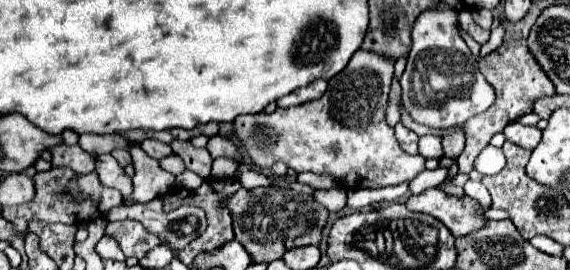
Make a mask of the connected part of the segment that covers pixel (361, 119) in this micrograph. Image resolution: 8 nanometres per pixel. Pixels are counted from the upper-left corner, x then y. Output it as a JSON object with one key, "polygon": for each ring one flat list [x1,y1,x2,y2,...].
{"polygon":[[360,49,350,59,348,67,344,67,342,73,334,75,328,81,328,89,322,95,322,99,318,101,314,99,310,103,302,103,296,107,288,107,288,109,276,109,270,115,266,113,240,115,234,121,234,133,246,147,254,165,262,169,272,167,276,161,284,161,296,173,302,173,302,171,330,173,338,179,338,183,344,181,346,189,354,189,354,187,378,189,378,187,388,187,388,185,410,181,418,173,422,173,422,169,426,167,424,167,422,157,410,157,406,155,406,151,402,151,402,147,398,145,394,137,394,129,384,119,392,77,394,77,394,63,390,59,382,59,380,55,372,51]]}

